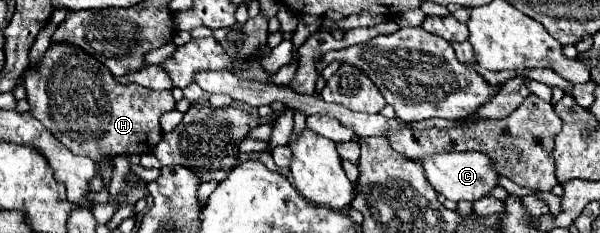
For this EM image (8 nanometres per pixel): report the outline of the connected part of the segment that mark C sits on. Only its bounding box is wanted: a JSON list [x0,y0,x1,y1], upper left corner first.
[420,152,496,202]

